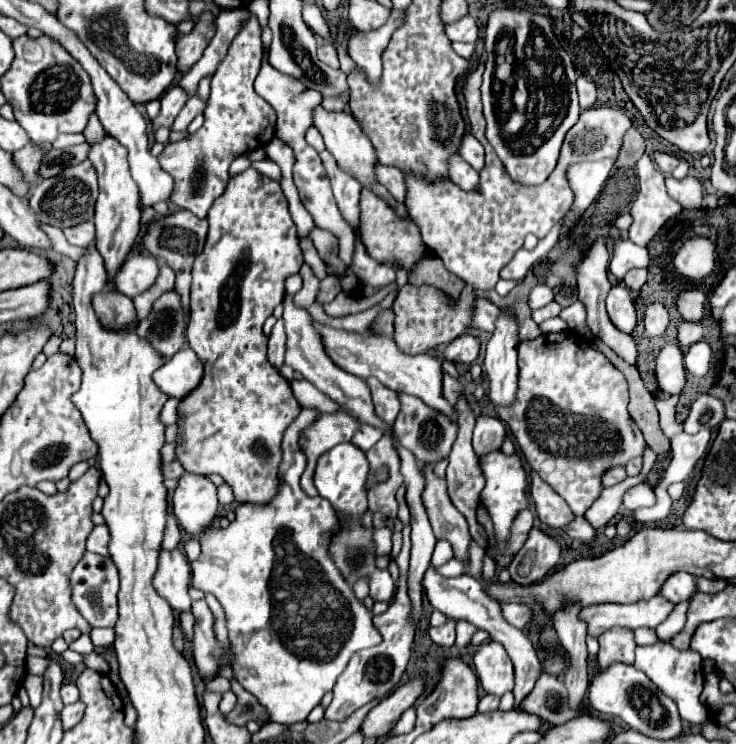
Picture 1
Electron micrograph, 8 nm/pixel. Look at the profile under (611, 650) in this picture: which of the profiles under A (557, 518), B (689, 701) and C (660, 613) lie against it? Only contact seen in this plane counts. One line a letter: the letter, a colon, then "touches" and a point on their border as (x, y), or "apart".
A: apart
B: touches (635, 654)
C: touches (616, 627)

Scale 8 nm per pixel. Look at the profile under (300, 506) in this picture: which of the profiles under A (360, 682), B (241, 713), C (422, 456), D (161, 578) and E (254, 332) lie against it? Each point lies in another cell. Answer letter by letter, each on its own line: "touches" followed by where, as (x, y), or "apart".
A: touches (361, 650)
B: touches (254, 696)
C: apart
D: touches (190, 574)
E: touches (278, 469)

